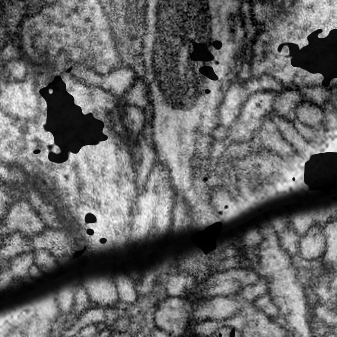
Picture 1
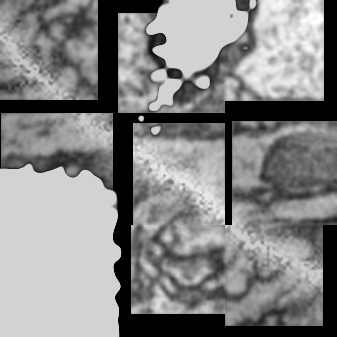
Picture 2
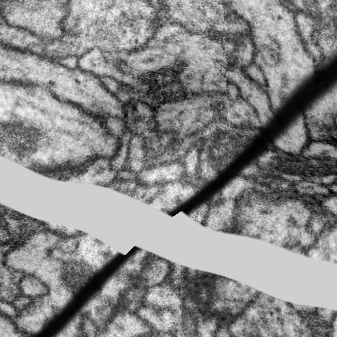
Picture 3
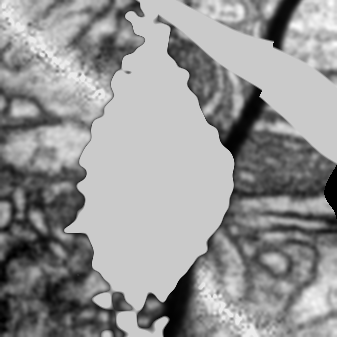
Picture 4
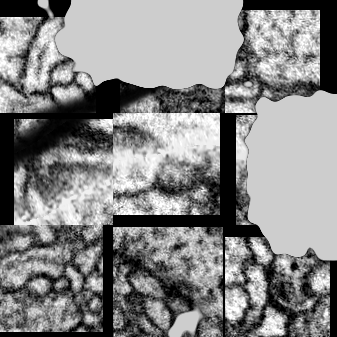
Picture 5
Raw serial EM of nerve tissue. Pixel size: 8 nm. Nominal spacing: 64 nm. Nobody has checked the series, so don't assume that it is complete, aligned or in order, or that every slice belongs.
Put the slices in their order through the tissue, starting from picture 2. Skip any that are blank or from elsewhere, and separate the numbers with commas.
2, 4, 5, 1, 3

